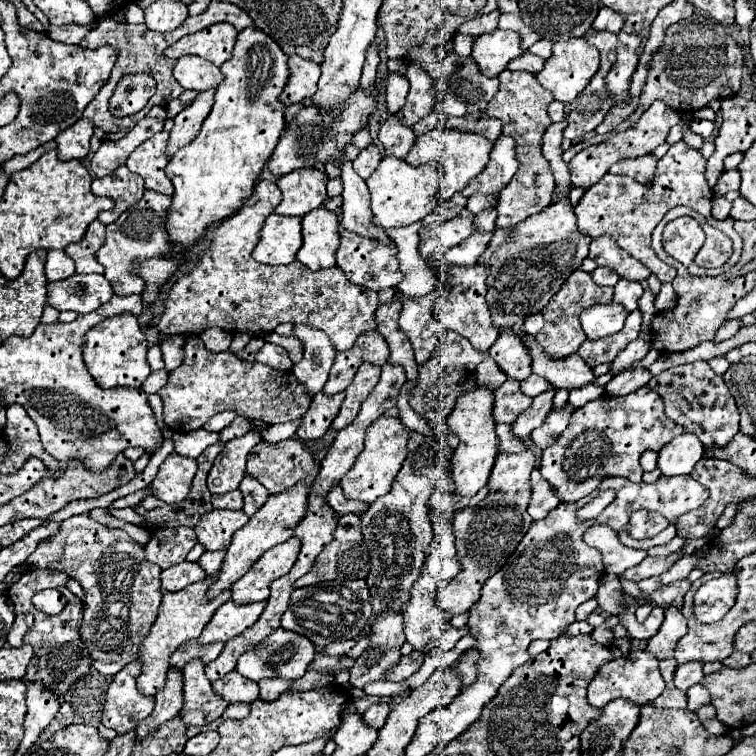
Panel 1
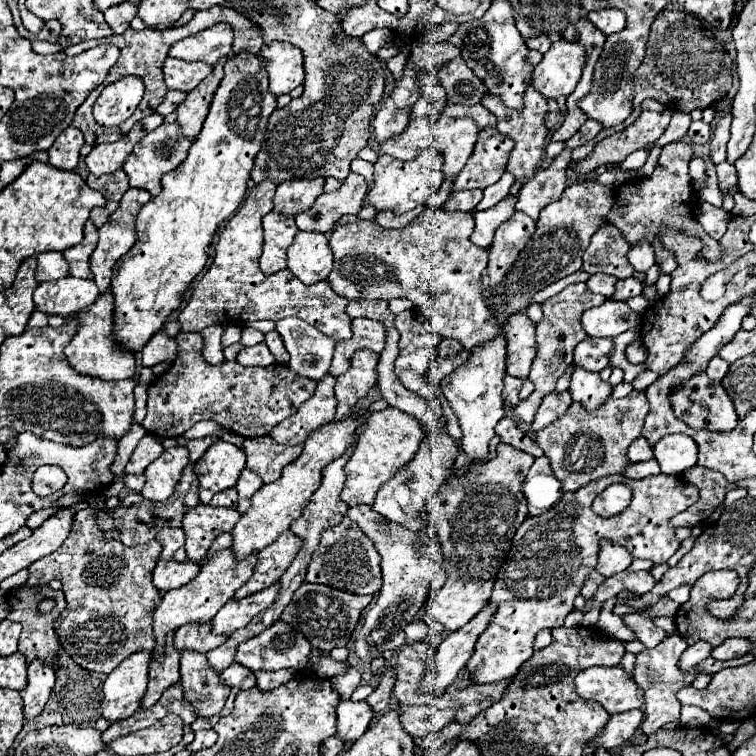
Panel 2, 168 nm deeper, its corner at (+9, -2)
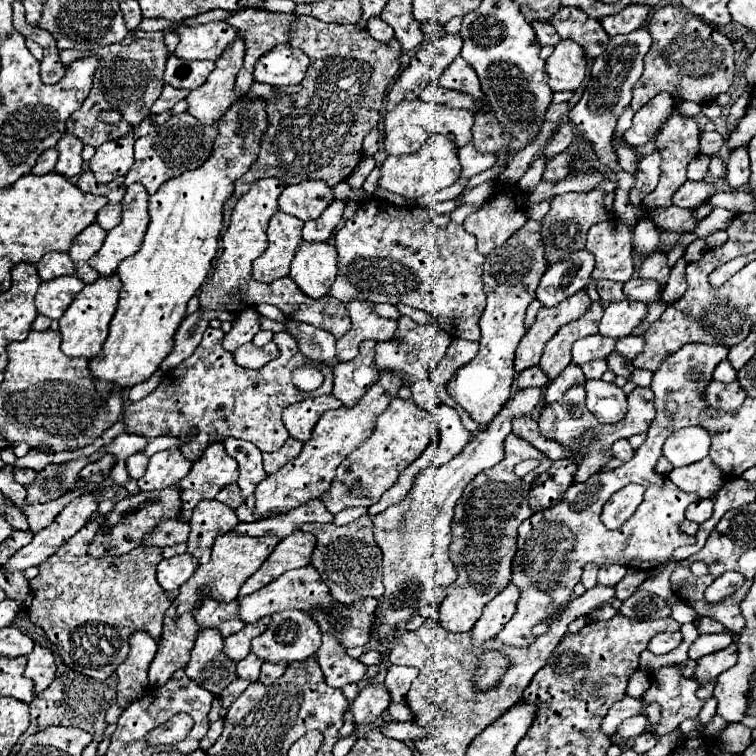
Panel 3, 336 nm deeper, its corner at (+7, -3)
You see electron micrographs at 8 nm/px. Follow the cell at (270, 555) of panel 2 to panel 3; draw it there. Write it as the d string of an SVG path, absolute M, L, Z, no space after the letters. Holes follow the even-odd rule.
M293 531L289 537L281 539L281 543L273 549L273 553L261 565L261 569L243 583L239 597L245 597L245 595L259 591L261 587L269 585L271 581L275 581L277 577L281 577L289 569L297 569L297 567L307 565L313 549L315 549L315 535L313 533Z

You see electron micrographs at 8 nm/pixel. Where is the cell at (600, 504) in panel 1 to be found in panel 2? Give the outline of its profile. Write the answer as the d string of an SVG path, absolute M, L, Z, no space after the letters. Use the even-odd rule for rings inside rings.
M611 484L591 504L591 510L603 518L623 512L631 502L631 490L625 484Z

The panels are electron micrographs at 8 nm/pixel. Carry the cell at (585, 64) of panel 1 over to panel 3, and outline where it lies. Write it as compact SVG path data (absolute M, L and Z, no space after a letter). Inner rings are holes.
M569 39L557 43L553 55L545 61L545 71L553 91L575 91L583 83L587 71L583 47Z

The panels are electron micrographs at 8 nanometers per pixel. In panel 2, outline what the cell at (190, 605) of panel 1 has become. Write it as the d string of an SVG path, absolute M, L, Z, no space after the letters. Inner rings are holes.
M227 548L227 550L221 550L221 554L215 554L205 564L205 568L201 568L197 578L193 578L189 584L177 588L177 590L169 590L161 598L161 602L159 602L159 606L155 608L155 614L153 614L153 634L155 634L155 650L151 654L153 660L157 660L157 662L163 660L165 636L169 632L175 632L177 628L181 628L185 624L205 624L205 622L209 622L219 612L219 608L227 600L231 600L233 592L237 588L241 588L251 578L255 562L257 562L255 554L253 554L253 558L245 558L245 562L237 562L233 558L233 552Z

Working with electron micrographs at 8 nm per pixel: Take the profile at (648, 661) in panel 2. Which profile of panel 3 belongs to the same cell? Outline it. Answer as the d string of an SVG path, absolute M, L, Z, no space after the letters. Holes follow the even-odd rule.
M663 667L653 671L651 687L643 695L645 703L661 705L661 723L653 729L655 735L665 735L675 731L685 719L695 719L703 707L695 691L699 683L679 675L679 667Z

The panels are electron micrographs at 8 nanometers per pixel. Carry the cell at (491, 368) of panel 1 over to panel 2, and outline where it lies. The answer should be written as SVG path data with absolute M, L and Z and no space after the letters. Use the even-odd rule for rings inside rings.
M425 208L425 212L413 224L401 230L385 230L367 220L357 220L355 224L343 226L337 224L329 238L333 250L333 270L327 280L337 294L349 300L391 300L405 296L431 320L431 326L439 336L455 338L465 350L473 352L477 346L497 338L499 324L481 294L481 274L487 266L487 250L481 250L469 242L471 232L473 216L469 212L431 208Z

